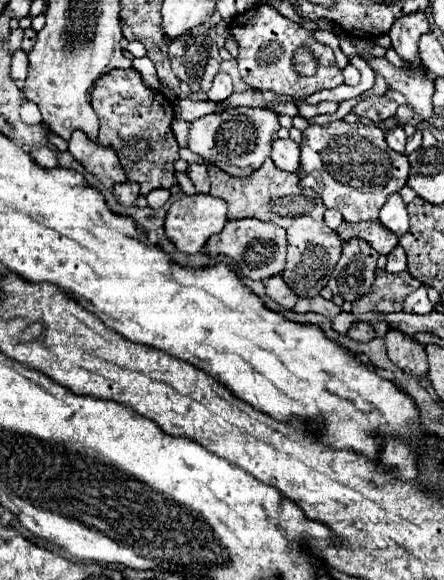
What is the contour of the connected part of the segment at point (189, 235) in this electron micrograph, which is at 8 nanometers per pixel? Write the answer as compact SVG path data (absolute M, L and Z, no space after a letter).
M194 194L194 196L184 196L180 200L176 200L168 214L166 214L166 222L164 222L164 230L166 236L176 244L176 248L184 254L196 254L200 252L200 248L208 242L208 238L212 234L218 234L224 224L226 224L226 204L220 198L214 198L210 194Z

